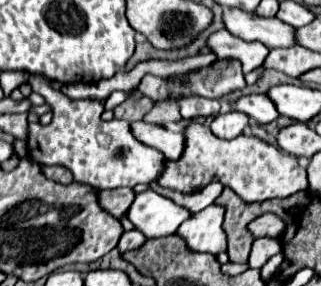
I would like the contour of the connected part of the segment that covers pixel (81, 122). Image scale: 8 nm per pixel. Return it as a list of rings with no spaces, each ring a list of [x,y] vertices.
[[[30,75],[28,83],[32,91],[44,95],[46,103],[52,107],[52,121],[44,125],[30,125],[28,151],[36,163],[44,165],[64,165],[72,171],[74,181],[88,183],[98,189],[134,187],[138,183],[154,183],[164,171],[166,157],[140,143],[130,129],[128,121],[102,121],[100,115],[104,105],[98,99],[70,99],[62,91],[48,87],[48,79],[42,75]]]

